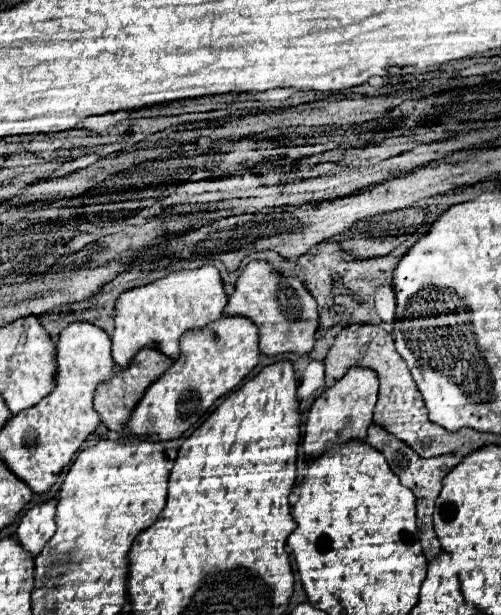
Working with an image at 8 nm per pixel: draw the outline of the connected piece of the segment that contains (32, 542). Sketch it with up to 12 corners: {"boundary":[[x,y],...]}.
{"boundary":[[49,498],[31,506],[17,540],[37,556],[55,534],[55,506]]}

